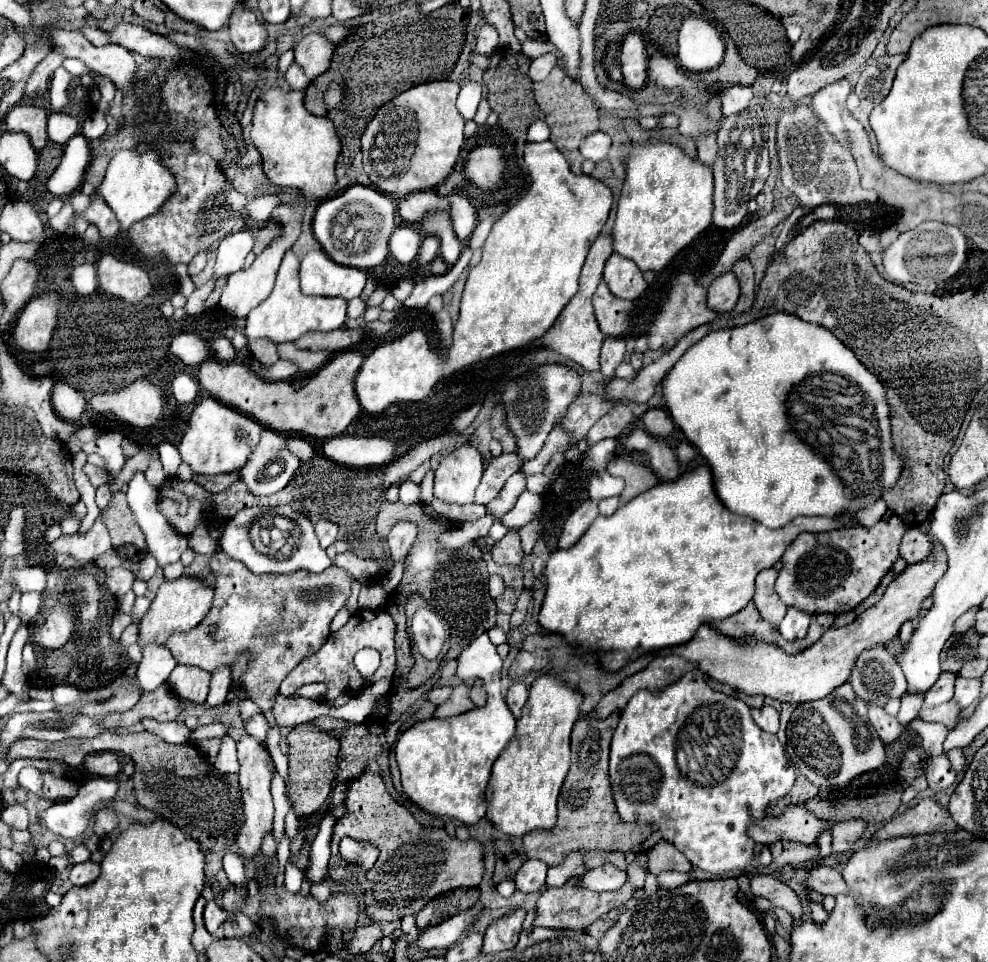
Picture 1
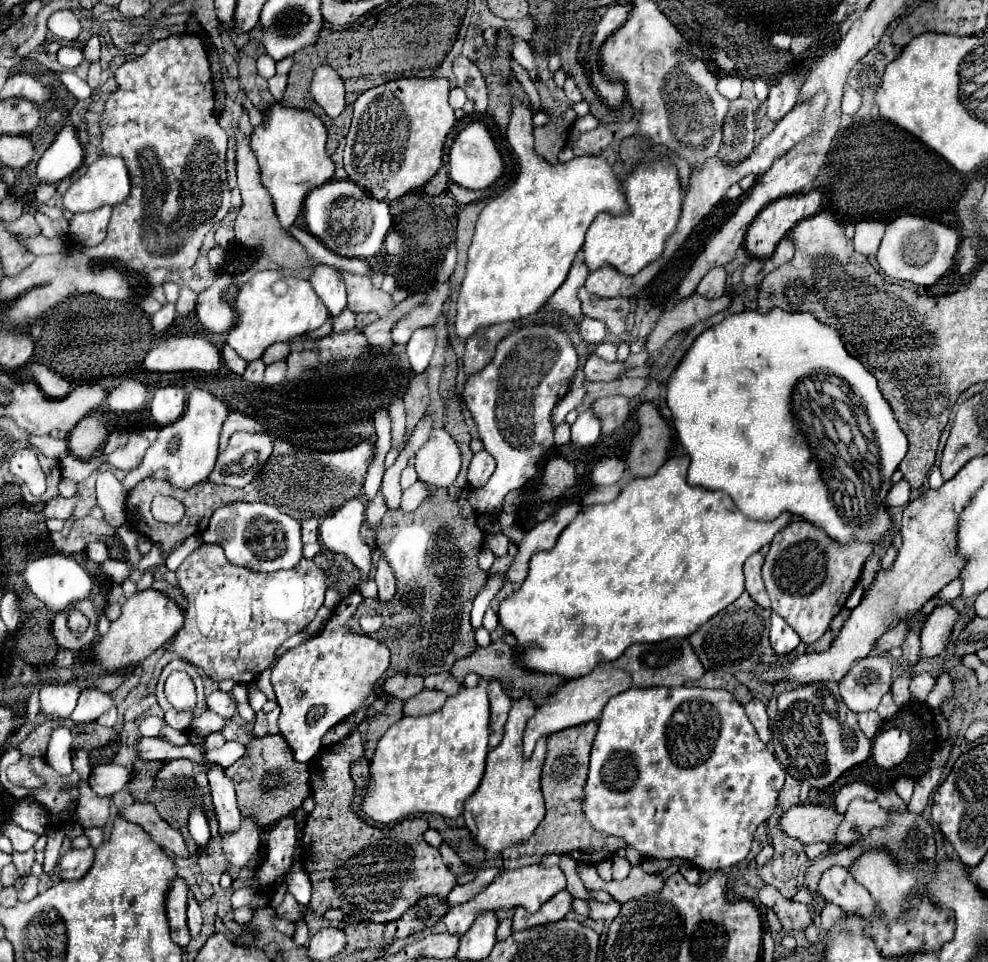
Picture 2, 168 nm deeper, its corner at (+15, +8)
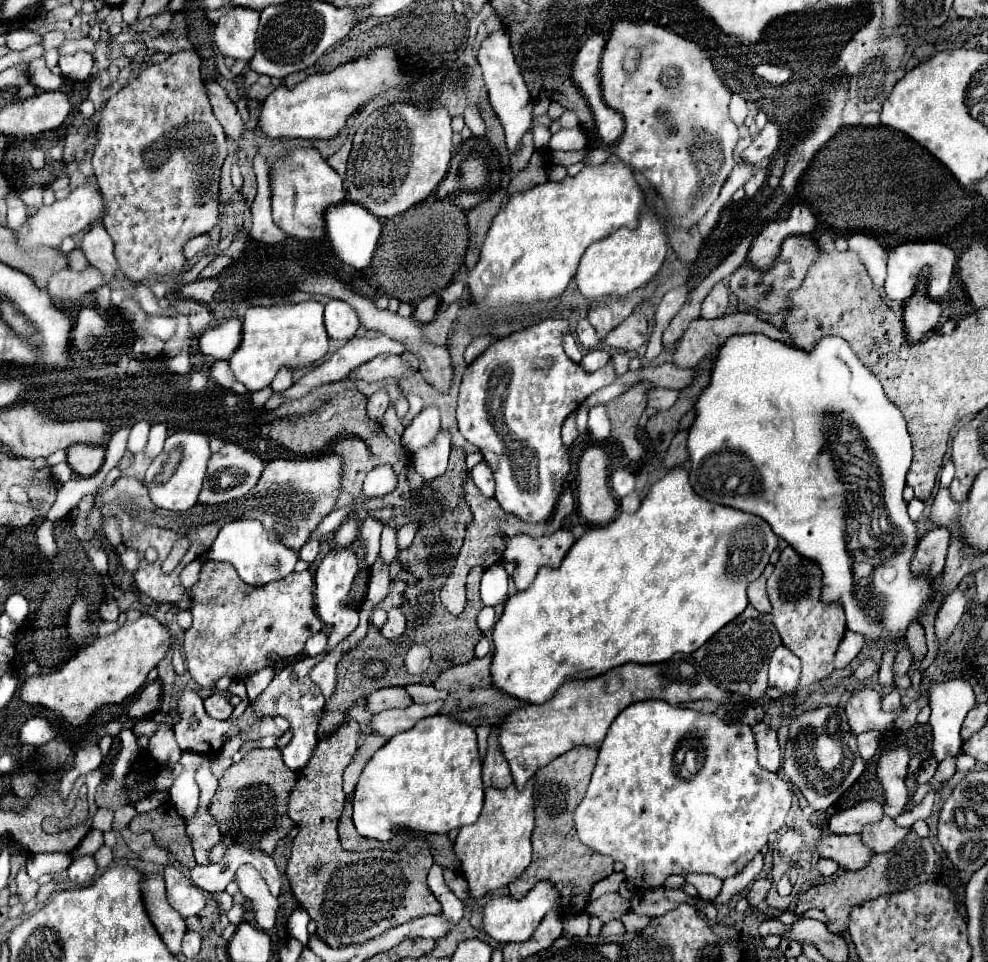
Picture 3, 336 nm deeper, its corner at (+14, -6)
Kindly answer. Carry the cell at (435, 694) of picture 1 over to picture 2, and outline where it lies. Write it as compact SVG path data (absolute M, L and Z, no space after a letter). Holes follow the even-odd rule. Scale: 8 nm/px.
M397 674L393 678L389 678L383 684L383 690L399 700L409 700L413 696L417 696L421 690L425 690L423 678L421 676L413 676L413 674Z

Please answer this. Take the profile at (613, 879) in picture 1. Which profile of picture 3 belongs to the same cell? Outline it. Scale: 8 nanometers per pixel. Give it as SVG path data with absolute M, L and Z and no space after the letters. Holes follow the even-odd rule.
M538 882L522 900L514 900L512 896L492 898L484 908L484 930L492 940L496 940L500 944L522 942L522 940L530 938L530 934L536 930L536 926L544 918L544 914L550 910L558 910L558 906L560 906L560 898L558 898L554 886L550 882Z

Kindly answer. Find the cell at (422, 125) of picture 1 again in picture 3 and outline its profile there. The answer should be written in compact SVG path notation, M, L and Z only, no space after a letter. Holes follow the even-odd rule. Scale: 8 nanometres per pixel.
M404 102L382 104L354 134L346 176L348 196L378 218L392 218L430 196L444 180L450 158L452 128L450 114L444 106L432 106L424 112Z

